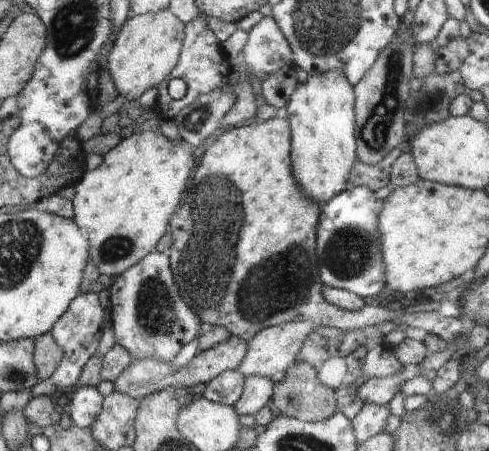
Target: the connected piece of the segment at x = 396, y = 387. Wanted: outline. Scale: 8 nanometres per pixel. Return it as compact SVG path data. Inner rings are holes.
M402 369L394 376L386 378L369 378L353 393L368 404L377 404L378 406L388 405L390 400L400 391L402 382L406 382L410 378L410 374Z

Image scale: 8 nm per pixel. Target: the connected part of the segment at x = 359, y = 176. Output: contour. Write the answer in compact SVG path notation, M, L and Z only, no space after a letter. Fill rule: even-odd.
M402 146L393 148L378 164L367 165L356 159L350 170L347 184L351 187L366 187L372 192L389 186L390 172L394 161L402 154Z

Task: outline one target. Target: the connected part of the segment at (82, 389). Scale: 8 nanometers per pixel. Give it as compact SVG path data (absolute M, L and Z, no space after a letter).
M78 386L70 402L70 416L78 428L90 428L103 406L103 396L94 386Z

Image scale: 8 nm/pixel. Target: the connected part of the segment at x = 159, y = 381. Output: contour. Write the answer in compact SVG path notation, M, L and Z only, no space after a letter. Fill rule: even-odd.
M230 336L226 342L210 348L210 350L197 352L196 356L182 369L175 369L172 363L160 362L154 358L134 360L122 370L120 376L115 380L114 391L141 400L165 388L190 388L195 384L206 384L223 372L238 371L238 366L244 360L246 352L248 352L247 343L236 336Z

